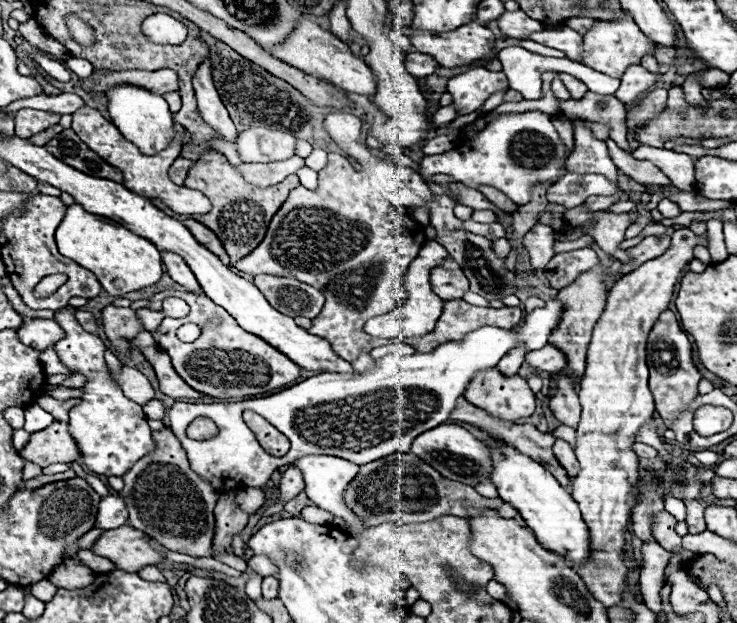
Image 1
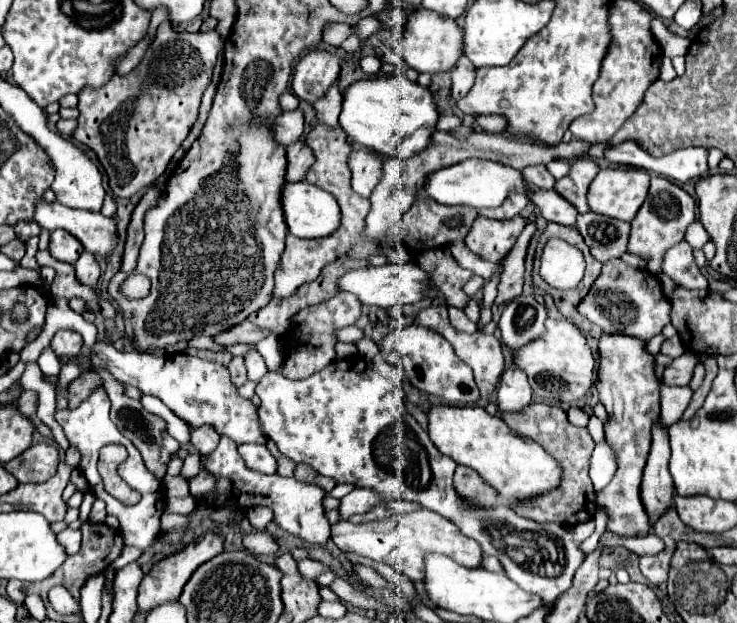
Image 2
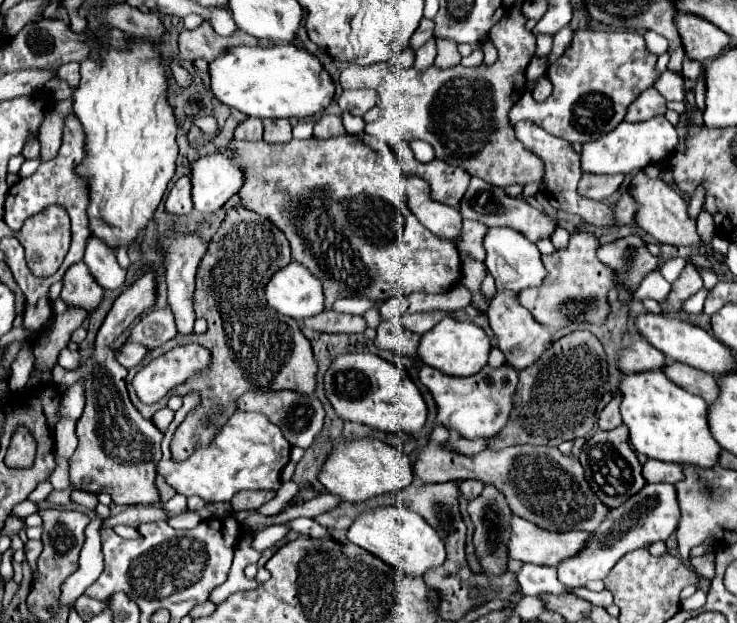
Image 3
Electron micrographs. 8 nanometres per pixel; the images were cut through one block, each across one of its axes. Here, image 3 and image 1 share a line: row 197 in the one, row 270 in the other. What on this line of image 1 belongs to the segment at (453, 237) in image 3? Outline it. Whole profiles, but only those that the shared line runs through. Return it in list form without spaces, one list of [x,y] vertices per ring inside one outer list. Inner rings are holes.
[[[428,240],[420,248],[420,254],[410,264],[408,272],[404,274],[404,288],[408,292],[408,300],[382,316],[370,318],[364,324],[366,333],[379,338],[391,339],[396,338],[400,333],[405,333],[406,337],[412,337],[423,336],[432,332],[436,328],[436,322],[440,318],[440,314],[442,314],[444,301],[432,291],[430,270],[434,266],[438,266],[442,262],[442,258],[446,258],[446,256],[448,256],[448,252],[444,250],[444,246],[440,246],[434,240]]]

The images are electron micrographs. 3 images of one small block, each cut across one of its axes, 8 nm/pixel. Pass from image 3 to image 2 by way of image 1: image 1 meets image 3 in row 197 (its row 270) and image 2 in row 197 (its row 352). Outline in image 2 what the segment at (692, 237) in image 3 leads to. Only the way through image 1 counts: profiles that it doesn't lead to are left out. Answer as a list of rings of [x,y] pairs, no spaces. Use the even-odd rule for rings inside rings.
[[[610,166],[602,168],[594,182],[590,184],[588,190],[588,206],[592,212],[612,216],[624,222],[630,222],[636,212],[640,210],[642,202],[646,200],[648,194],[648,184],[650,184],[650,174],[640,168],[624,168],[624,166]]]

